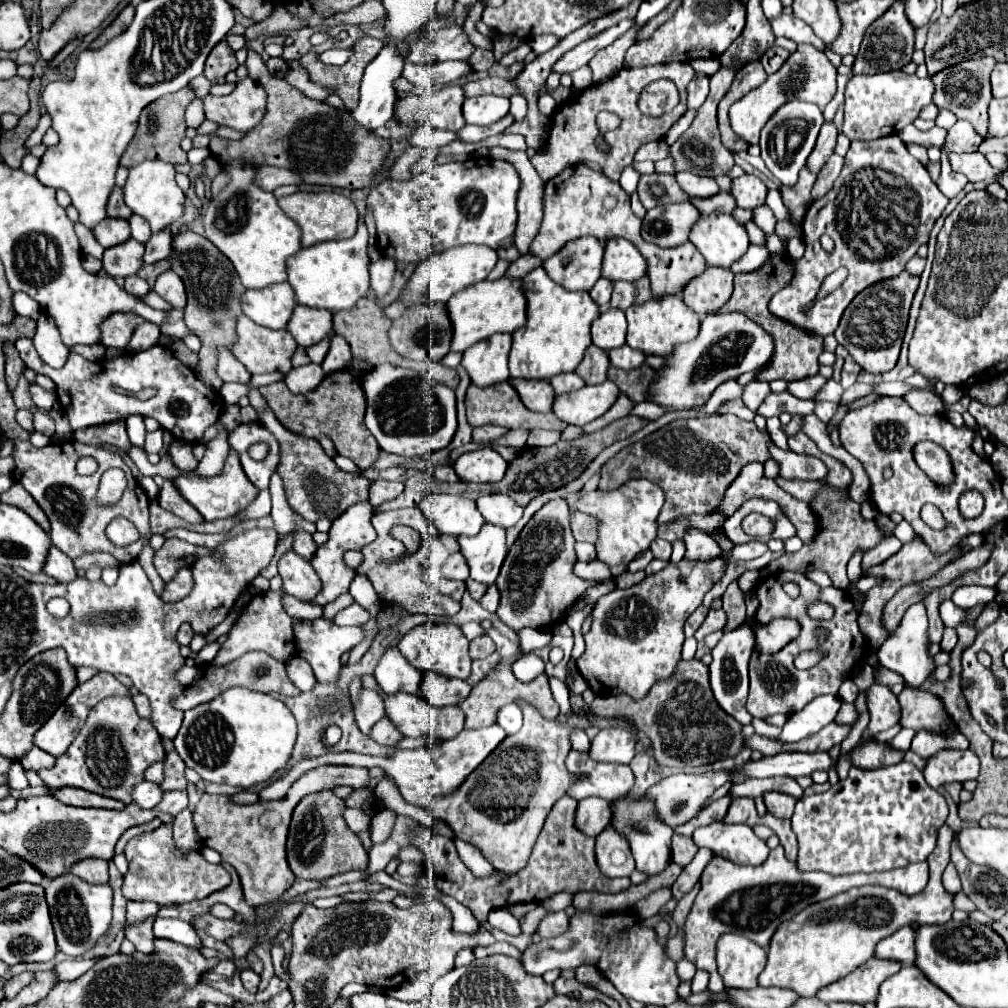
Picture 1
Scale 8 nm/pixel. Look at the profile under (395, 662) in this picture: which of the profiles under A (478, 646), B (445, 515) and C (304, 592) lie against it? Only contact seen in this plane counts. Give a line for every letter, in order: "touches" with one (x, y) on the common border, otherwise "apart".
A: apart
B: apart
C: apart

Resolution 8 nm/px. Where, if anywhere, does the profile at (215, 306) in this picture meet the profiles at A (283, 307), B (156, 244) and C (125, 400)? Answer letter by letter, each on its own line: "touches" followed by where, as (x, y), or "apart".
A: touches (240, 301)
B: touches (170, 247)
C: touches (203, 382)

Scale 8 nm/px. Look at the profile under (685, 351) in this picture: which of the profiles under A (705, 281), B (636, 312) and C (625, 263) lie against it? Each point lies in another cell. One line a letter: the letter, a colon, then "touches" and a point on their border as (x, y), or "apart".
A: touches (707, 314)
B: touches (686, 341)
C: apart

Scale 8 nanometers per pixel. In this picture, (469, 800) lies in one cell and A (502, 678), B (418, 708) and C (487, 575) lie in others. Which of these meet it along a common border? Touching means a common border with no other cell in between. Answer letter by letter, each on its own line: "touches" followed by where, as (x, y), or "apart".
A: touches (535, 706)
B: apart
C: apart

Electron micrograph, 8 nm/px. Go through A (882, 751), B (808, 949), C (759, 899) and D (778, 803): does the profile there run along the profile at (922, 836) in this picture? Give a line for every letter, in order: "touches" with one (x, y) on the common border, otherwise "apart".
A: touches (877, 767)
B: touches (936, 841)
C: touches (855, 872)
D: touches (794, 808)

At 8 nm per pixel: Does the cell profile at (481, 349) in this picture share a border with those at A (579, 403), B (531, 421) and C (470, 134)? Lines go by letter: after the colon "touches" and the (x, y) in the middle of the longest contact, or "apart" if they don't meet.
A: apart
B: touches (488, 385)
C: apart

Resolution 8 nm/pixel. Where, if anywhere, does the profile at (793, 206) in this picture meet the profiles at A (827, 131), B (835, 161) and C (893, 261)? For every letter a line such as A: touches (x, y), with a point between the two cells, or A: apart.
A: touches (809, 168)
B: touches (812, 186)
C: touches (805, 213)

